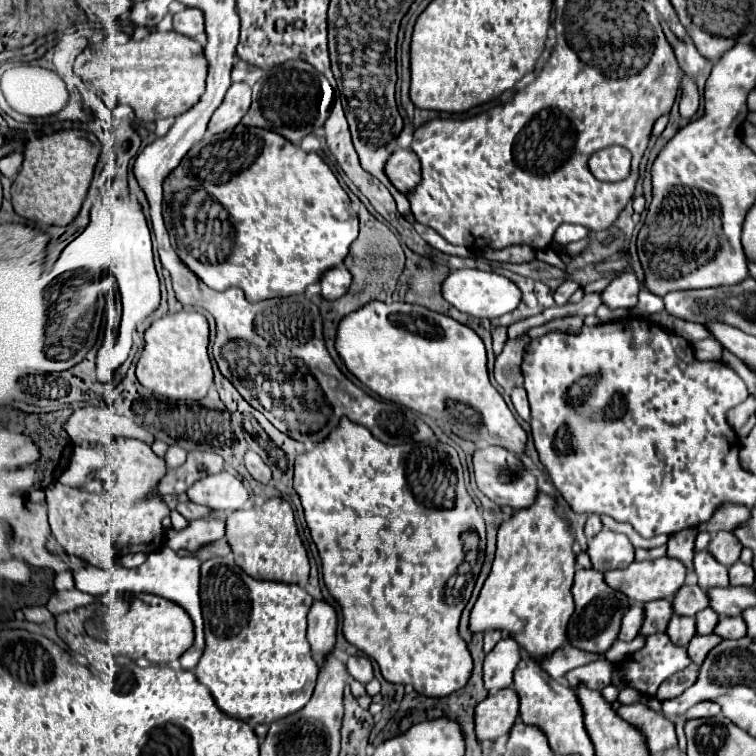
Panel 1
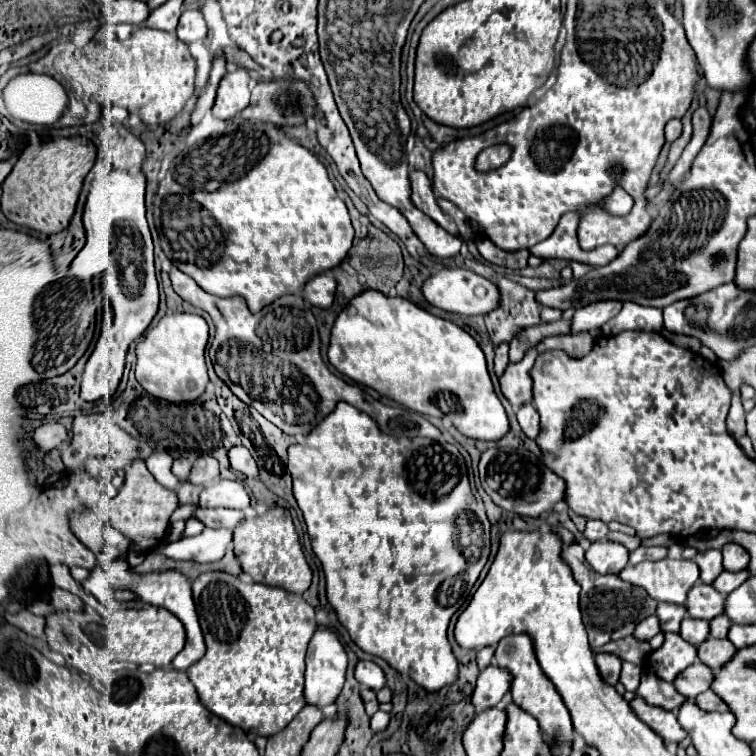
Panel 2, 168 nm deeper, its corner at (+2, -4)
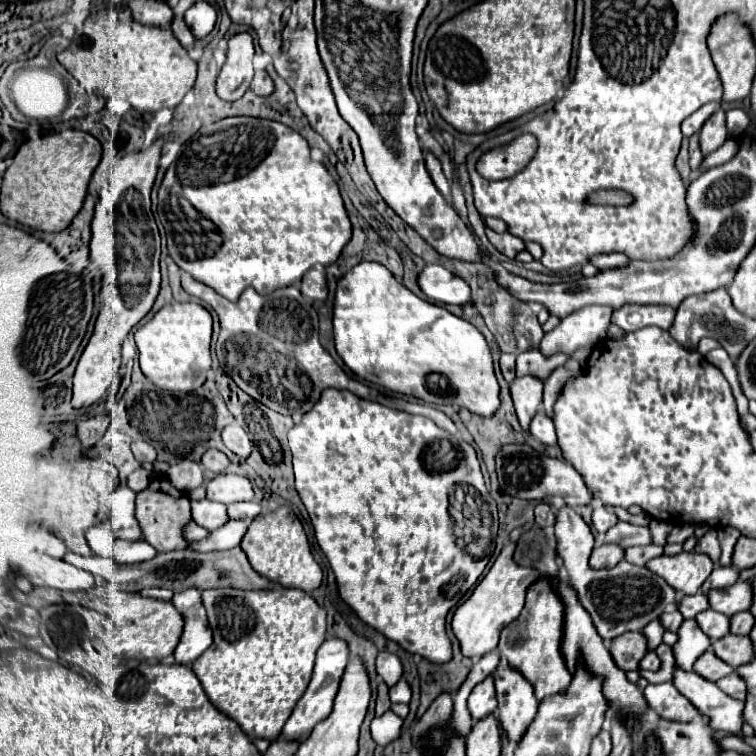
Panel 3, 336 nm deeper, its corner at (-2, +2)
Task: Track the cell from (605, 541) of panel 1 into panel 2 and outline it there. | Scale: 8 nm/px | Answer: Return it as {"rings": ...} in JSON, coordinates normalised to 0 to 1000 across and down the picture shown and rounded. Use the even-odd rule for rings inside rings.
{"rings":[[[791,713],[775,729],[775,742],[794,758],[820,758],[831,747],[831,726],[807,713]]]}

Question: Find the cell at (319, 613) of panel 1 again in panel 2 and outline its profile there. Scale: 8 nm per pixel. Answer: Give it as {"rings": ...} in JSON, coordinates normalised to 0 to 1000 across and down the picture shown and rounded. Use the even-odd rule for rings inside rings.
{"rings":[[[421,827],[410,851],[407,851],[407,864],[405,864],[405,911],[402,911],[405,930],[418,933],[423,938],[439,933],[444,919],[450,917],[450,911],[455,906],[458,880],[460,880],[458,861],[450,853],[442,835],[437,835],[434,827]]]}

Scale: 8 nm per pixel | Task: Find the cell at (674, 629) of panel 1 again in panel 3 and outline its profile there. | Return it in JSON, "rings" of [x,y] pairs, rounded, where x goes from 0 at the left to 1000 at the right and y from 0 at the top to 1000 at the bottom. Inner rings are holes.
{"rings":[[[937,806],[931,811],[923,811],[921,813],[921,821],[926,824],[926,829],[931,832],[931,837],[942,848],[950,848],[950,845],[955,845],[958,840],[966,837],[966,816],[958,813],[958,811],[950,811],[944,806]]]}

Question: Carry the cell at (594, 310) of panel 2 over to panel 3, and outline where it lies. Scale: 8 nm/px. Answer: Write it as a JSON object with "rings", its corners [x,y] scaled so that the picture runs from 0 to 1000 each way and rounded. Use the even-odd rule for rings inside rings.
{"rings":[[[780,403],[757,414],[720,443],[714,454],[717,470],[730,472],[733,467],[746,467],[754,472],[767,459],[794,454],[802,448],[807,419],[810,409],[799,409],[799,403]]]}

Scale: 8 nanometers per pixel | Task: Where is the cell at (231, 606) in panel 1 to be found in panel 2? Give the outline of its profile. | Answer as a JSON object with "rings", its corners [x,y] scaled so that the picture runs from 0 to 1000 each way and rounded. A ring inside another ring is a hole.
{"rings":[[[299,755],[267,758],[254,769],[254,782],[267,837],[272,845],[272,866],[259,874],[246,890],[259,909],[265,927],[291,951],[317,962],[328,975],[354,975],[373,967],[405,933],[402,866],[413,835],[418,832],[413,800],[407,800],[399,787],[381,784],[370,776],[323,771],[317,763]]]}

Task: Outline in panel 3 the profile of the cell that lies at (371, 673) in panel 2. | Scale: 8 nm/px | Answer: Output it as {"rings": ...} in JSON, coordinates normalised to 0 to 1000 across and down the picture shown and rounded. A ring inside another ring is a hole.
{"rings":[[[505,861],[505,864],[500,866],[500,872],[497,872],[497,888],[500,888],[500,893],[511,901],[513,909],[524,906],[526,898],[532,896],[529,880],[532,880],[529,872],[526,872],[524,866],[513,864],[513,861]]]}

